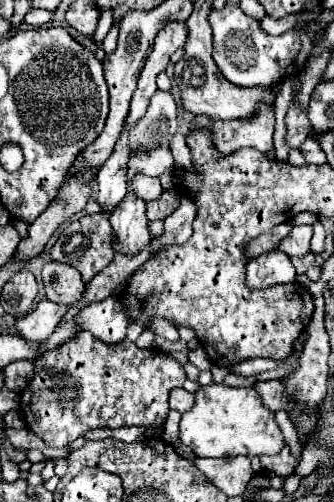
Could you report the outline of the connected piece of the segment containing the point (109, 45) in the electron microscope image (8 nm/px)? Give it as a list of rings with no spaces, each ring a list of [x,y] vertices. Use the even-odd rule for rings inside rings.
[[[112,26],[109,33],[103,40],[103,49],[106,54],[111,54],[111,52],[115,51],[117,47],[119,30],[116,26]]]

